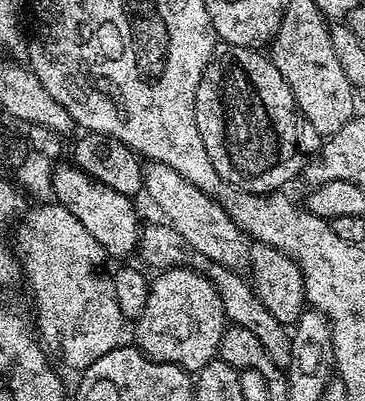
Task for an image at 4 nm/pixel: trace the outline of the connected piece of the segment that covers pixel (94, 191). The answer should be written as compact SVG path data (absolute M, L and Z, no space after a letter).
M68 164L68 166L56 165L54 167L54 174L52 176L52 192L53 198L56 203L63 205L77 216L78 220L85 226L85 229L93 235L93 238L97 240L98 244L103 246L103 250L107 256L112 259L123 258L119 260L127 260L127 258L136 253L139 245L139 235L141 233L141 221L135 215L135 210L131 207L132 199L128 195L121 192L113 192L113 188L109 188L105 184L98 182L96 178L90 178L87 173L74 164Z

